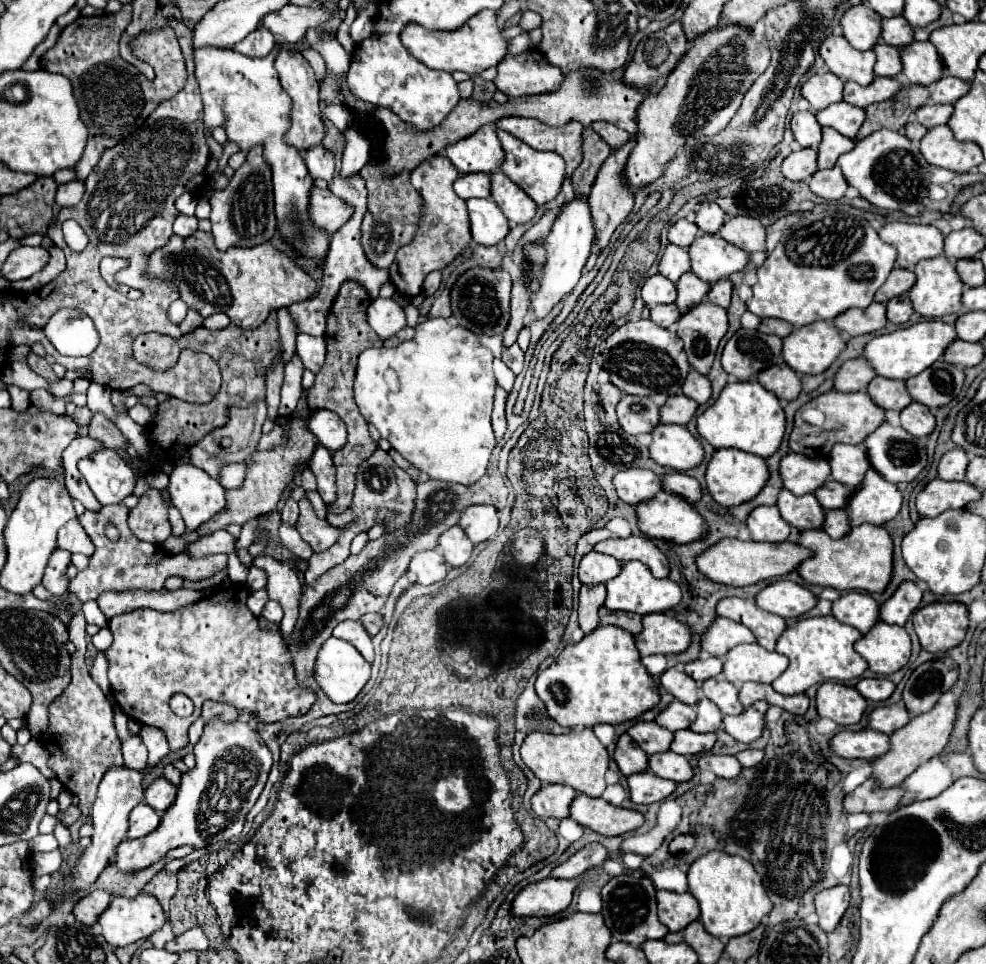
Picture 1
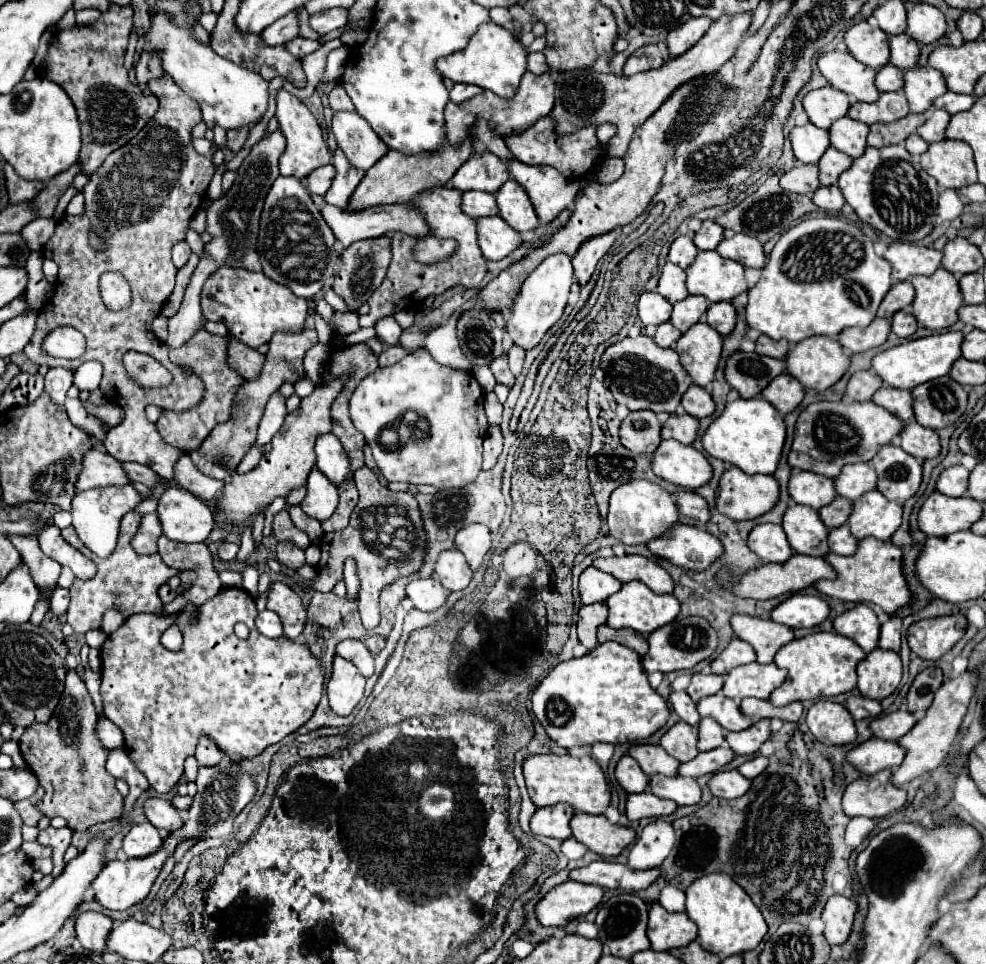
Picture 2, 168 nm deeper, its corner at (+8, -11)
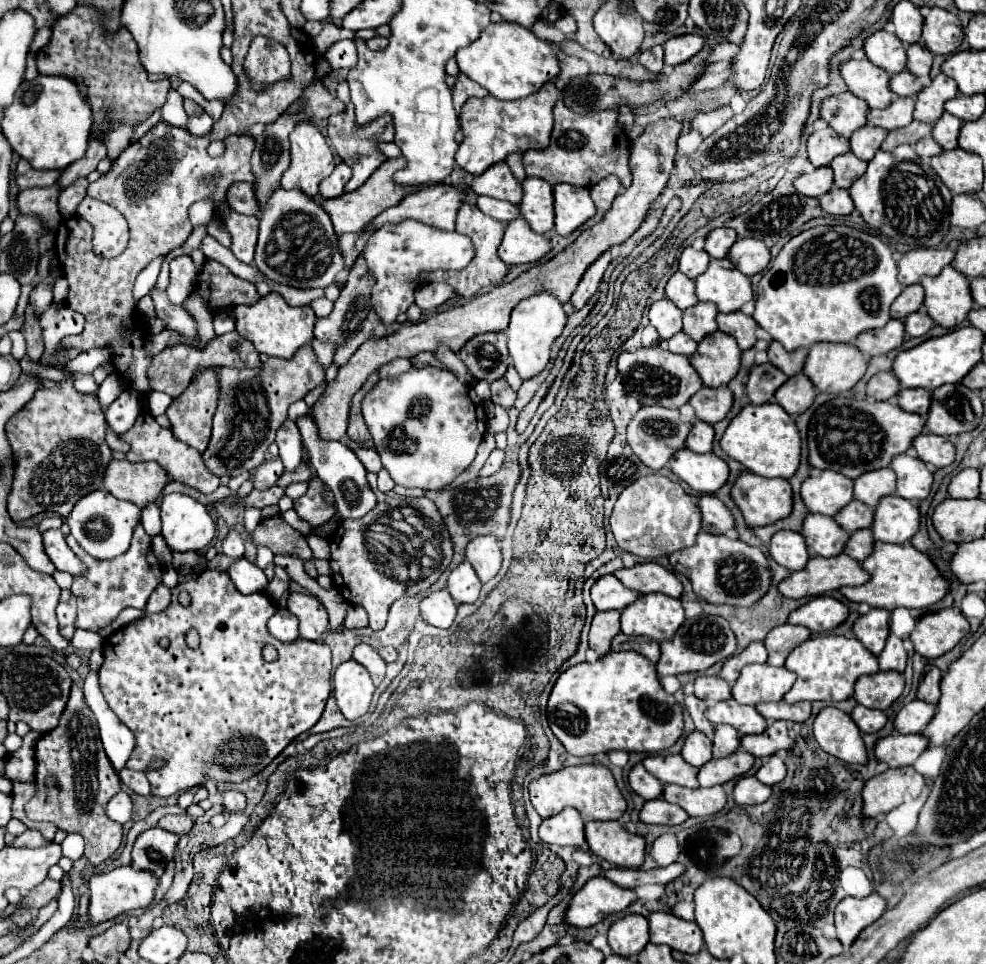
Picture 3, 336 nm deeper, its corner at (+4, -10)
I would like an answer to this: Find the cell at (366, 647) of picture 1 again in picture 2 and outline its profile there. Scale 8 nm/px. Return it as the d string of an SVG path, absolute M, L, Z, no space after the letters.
M344 639L342 643L338 643L336 653L338 653L342 659L352 661L366 679L372 677L372 673L374 673L374 657L372 657L372 653L368 651L368 647L366 647L362 641Z

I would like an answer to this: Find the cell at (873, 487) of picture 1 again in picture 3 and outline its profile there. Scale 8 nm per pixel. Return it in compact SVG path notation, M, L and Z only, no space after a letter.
M894 494L880 498L874 508L872 520L872 536L880 542L902 544L916 534L920 524L918 506L906 498L898 498Z

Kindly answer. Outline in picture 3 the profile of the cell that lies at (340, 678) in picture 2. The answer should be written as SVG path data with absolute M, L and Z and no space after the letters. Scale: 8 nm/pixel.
M346 660L336 668L334 696L338 708L348 720L358 720L368 712L374 690L376 686L372 684L368 670L364 670L356 660Z

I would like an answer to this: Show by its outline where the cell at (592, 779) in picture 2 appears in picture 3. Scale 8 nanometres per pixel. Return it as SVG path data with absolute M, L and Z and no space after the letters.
M602 764L564 766L556 772L538 776L536 780L530 782L528 790L530 790L532 806L542 818L550 818L566 806L576 808L584 820L618 820L626 810L626 800L622 798L612 772Z

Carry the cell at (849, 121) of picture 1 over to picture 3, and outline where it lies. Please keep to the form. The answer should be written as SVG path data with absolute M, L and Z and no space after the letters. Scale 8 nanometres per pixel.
M862 126L858 128L852 136L850 136L850 150L860 158L860 160L870 160L874 158L876 150L882 144L882 138L886 138L886 130L878 128L878 126Z

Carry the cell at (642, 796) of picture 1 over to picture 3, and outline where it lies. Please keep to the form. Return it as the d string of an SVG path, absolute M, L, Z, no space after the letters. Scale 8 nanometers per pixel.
M664 798L648 800L640 810L640 820L644 824L682 824L686 818L686 810L666 802Z

